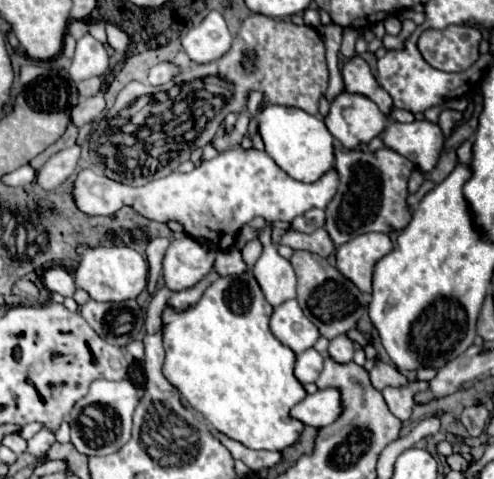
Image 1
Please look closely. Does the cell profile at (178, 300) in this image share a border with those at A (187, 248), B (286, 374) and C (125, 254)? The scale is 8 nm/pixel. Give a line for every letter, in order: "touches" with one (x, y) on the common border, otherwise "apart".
A: touches (195, 283)
B: touches (196, 302)
C: apart

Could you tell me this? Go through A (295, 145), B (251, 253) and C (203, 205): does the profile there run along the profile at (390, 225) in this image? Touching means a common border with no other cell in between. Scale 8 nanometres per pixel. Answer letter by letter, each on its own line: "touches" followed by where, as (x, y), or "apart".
A: touches (334, 158)
B: apart
C: touches (336, 188)

